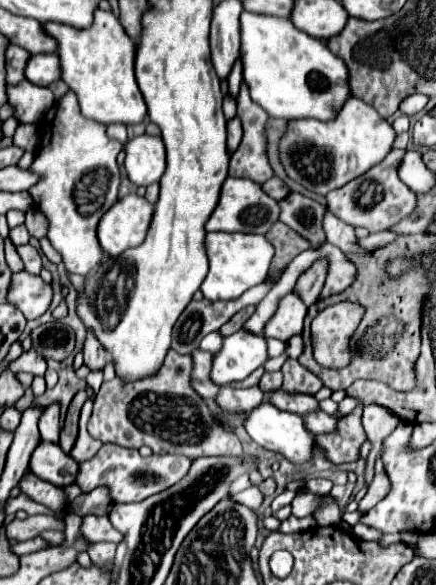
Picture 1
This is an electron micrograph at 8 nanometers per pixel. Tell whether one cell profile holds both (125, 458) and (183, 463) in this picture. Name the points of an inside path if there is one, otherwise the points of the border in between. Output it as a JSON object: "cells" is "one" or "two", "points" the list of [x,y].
{"cells":"one","points":[[164,464]]}

